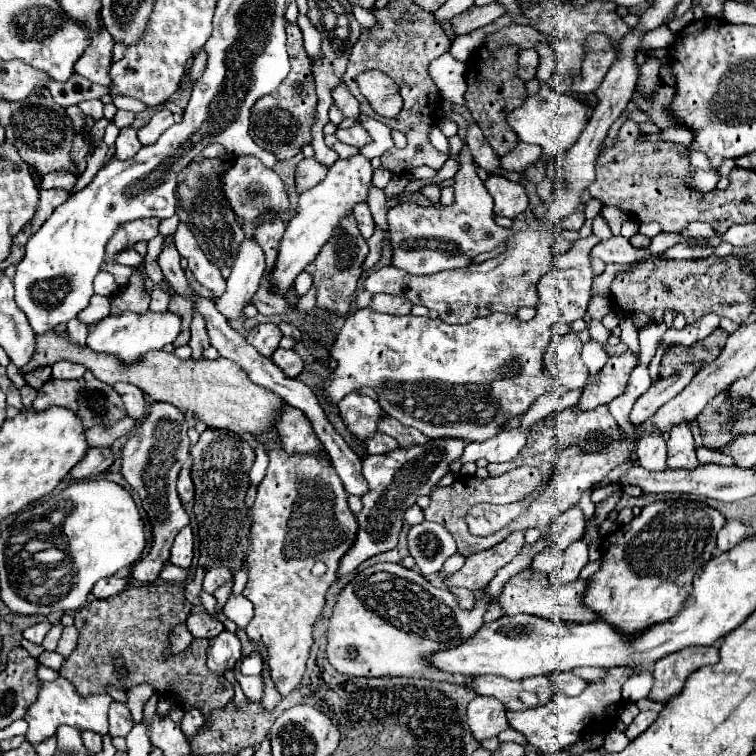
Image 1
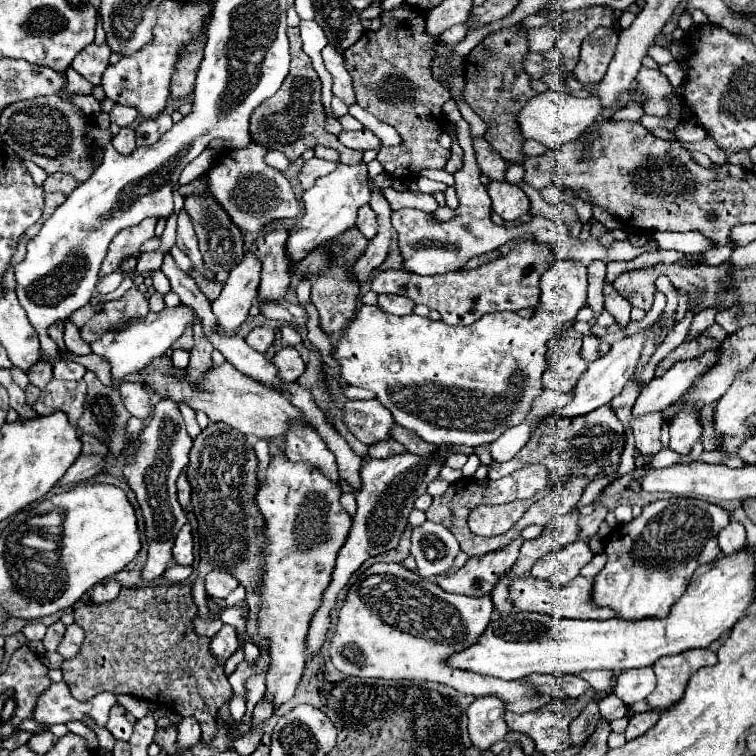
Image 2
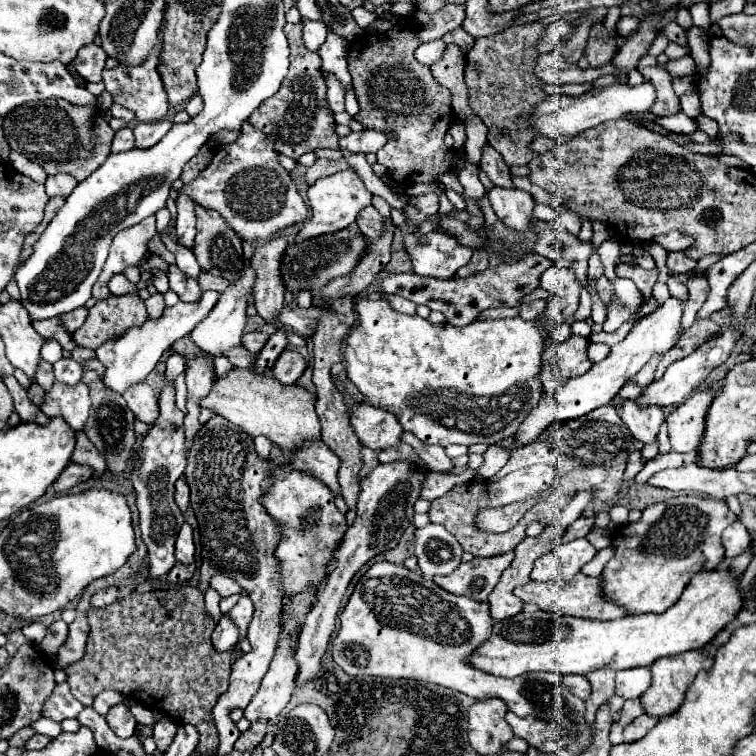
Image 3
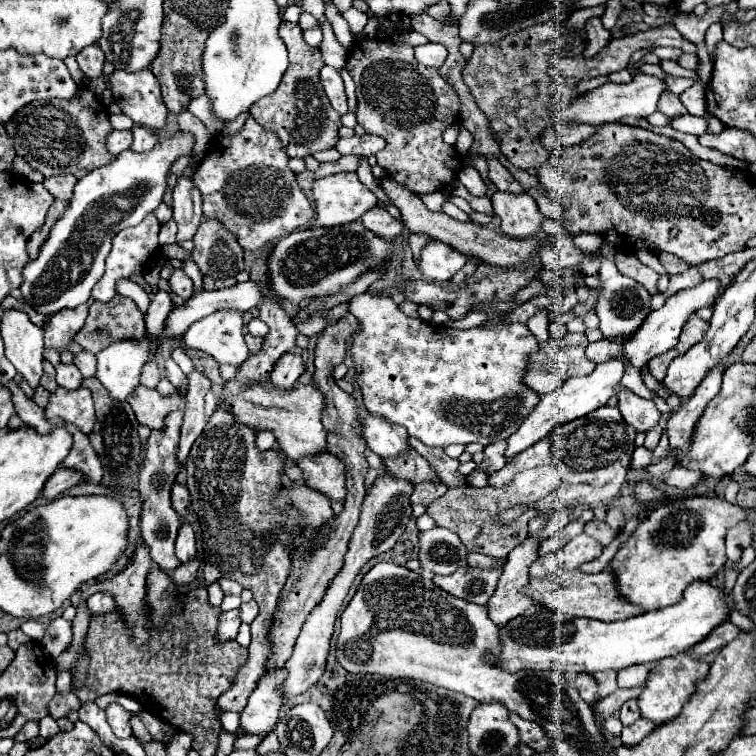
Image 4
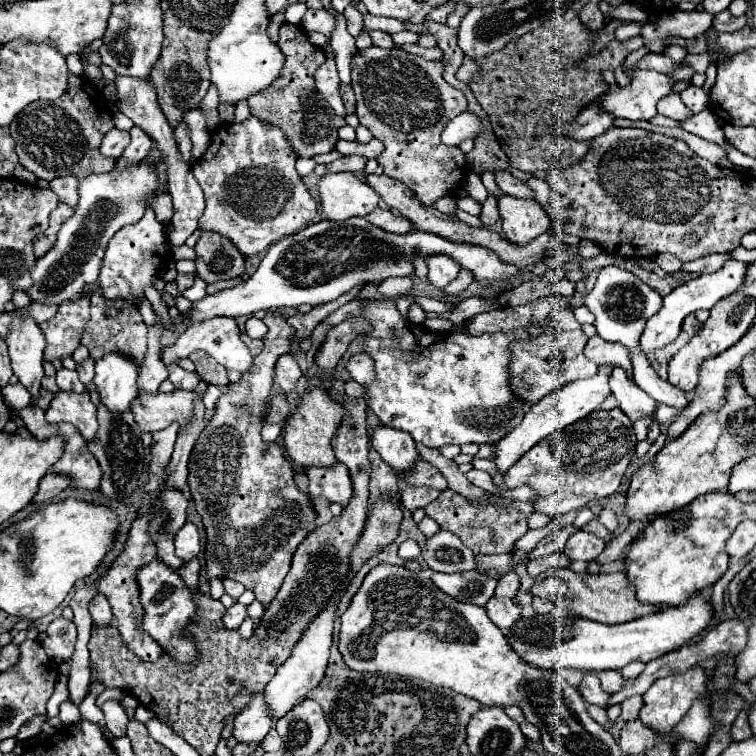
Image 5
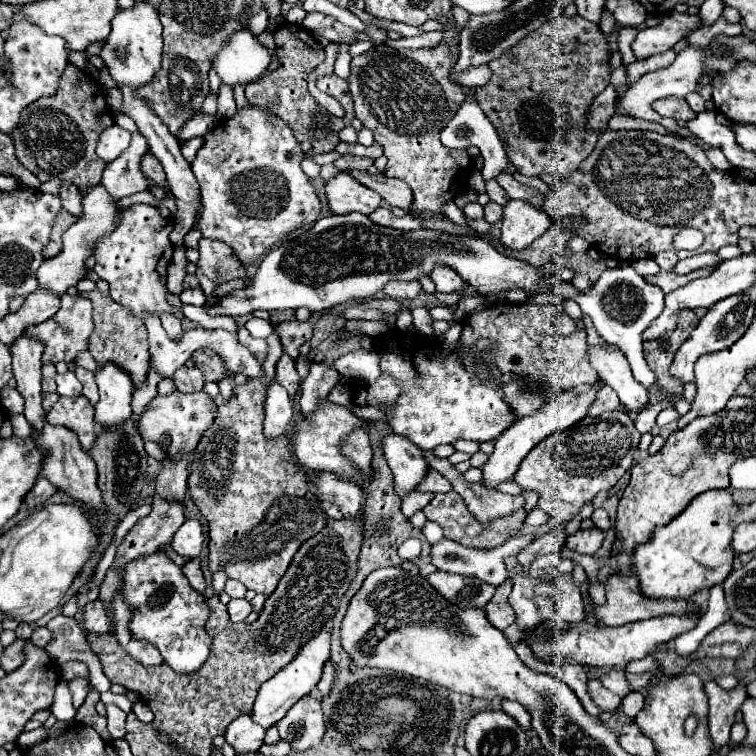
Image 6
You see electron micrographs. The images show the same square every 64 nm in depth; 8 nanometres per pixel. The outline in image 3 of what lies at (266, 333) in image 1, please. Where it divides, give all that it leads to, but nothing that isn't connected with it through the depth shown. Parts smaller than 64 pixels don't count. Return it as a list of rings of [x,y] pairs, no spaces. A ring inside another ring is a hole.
[[[248,332],[248,334],[244,334],[244,346],[246,346],[246,350],[250,354],[258,354],[266,340],[268,340],[268,334],[262,334],[262,332]]]

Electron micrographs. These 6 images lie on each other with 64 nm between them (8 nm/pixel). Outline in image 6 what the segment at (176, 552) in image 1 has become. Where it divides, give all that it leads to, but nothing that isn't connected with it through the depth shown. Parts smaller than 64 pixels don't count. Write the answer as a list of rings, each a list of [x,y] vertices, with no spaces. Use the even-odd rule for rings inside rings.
[[[194,518],[186,520],[178,532],[172,538],[172,548],[180,554],[180,556],[188,556],[188,558],[196,558],[202,550],[204,544],[204,534],[202,534],[202,524]]]

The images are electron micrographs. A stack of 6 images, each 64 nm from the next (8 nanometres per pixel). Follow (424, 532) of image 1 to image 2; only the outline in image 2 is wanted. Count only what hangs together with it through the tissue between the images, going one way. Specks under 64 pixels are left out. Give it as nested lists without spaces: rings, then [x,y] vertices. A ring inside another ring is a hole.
[[[424,522],[412,530],[412,556],[422,578],[444,574],[452,568],[460,546],[456,538],[440,524]]]

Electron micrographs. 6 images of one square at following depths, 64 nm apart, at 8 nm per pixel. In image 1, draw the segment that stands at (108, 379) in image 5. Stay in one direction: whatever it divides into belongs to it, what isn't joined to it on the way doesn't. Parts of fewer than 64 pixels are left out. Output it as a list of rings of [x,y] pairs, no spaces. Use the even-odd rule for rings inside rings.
[[[170,310],[166,312],[146,312],[146,314],[120,314],[108,316],[96,324],[96,330],[88,334],[88,348],[94,352],[116,354],[118,360],[126,366],[140,362],[148,352],[162,350],[166,344],[172,344],[180,334],[182,318]]]

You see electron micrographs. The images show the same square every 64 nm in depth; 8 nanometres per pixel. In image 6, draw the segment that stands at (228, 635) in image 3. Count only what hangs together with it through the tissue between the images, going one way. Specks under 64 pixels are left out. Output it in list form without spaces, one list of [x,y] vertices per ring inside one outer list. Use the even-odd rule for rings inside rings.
[[[246,598],[230,600],[230,604],[228,604],[230,622],[244,622],[250,612],[252,612],[252,604],[250,604],[250,600],[246,600]]]

